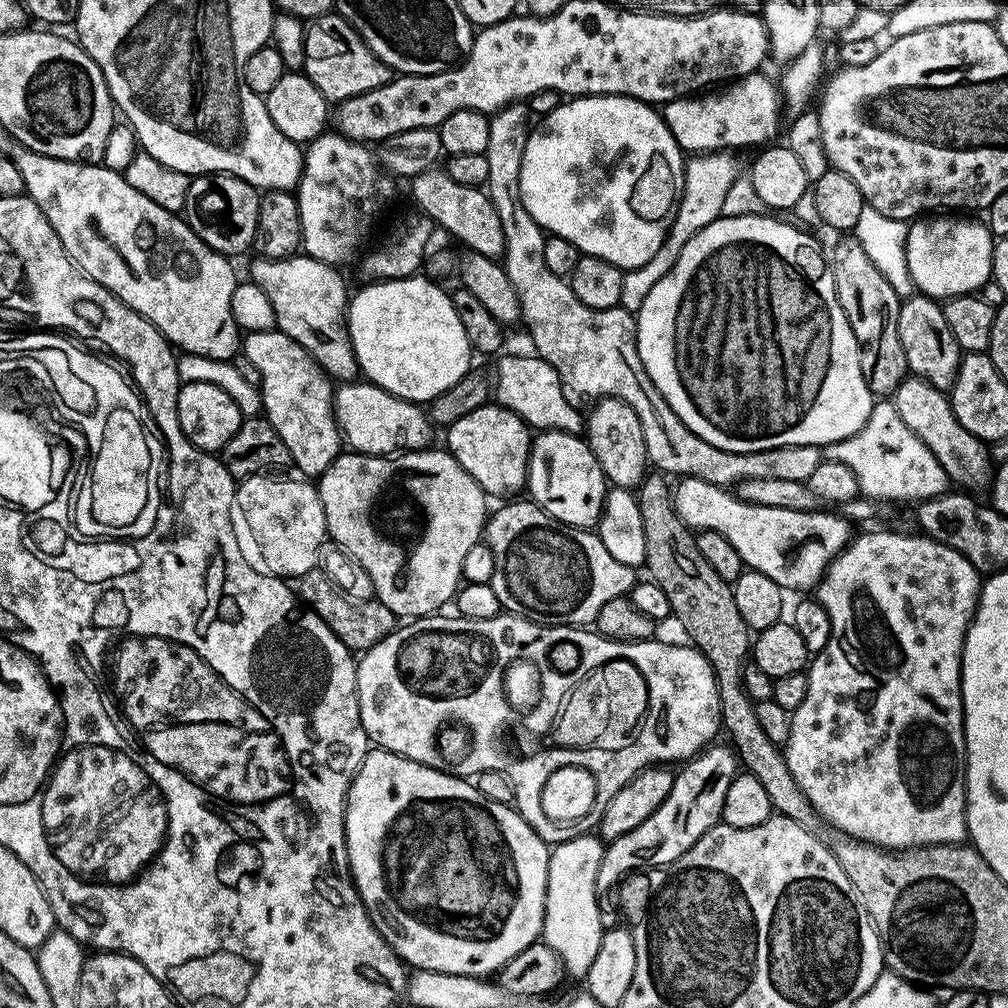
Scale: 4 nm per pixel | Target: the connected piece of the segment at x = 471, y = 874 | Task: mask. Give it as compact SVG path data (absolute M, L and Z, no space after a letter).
M373 747L365 754L364 761L348 788L348 802L344 809L344 837L348 847L348 866L352 870L352 882L356 886L356 892L360 895L373 926L405 965L425 972L488 978L491 977L491 972L499 973L519 952L526 950L526 946L541 939L550 848L515 809L492 802L491 798L483 796L472 782L471 779L454 776L451 772L442 772L439 768L429 768L427 764L419 764L384 748Z

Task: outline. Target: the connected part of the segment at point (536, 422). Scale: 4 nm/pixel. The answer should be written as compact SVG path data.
M531 355L499 357L501 360L496 364L496 384L494 380L495 403L521 416L525 424L533 429L583 433L586 428L585 417L568 401L569 393L560 382L558 370L554 370L554 366L550 366L550 362L543 360L540 355Z

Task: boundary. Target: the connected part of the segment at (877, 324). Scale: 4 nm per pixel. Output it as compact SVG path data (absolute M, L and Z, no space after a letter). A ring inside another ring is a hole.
M844 234L833 246L827 257L828 267L832 270L838 302L854 330L854 338L860 344L860 365L868 388L877 397L884 398L895 393L908 375L906 354L898 338L898 314L902 303L901 296L886 282L882 270L874 266L870 254L862 248L862 242L855 235Z

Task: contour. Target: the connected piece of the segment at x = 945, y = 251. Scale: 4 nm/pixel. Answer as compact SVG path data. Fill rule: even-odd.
M951 215L916 218L908 224L906 258L912 283L923 295L933 298L967 296L992 280L994 237L989 232L987 223L980 221L979 224L976 220L951 220L948 216Z

